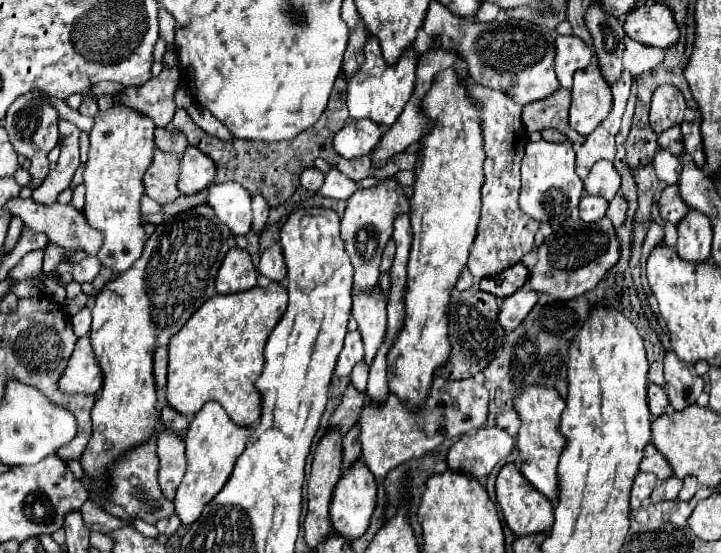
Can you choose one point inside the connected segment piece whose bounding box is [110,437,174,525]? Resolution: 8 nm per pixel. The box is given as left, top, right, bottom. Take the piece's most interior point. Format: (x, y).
(135, 487)

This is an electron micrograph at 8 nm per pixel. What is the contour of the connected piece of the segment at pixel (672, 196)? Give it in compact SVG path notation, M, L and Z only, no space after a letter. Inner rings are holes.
M670 185L660 193L658 199L660 205L660 215L664 221L672 221L678 223L686 213L688 213L688 205L684 203L684 199L678 193L678 185Z

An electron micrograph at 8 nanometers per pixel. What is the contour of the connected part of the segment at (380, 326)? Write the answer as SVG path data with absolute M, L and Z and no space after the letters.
M380 287L372 291L372 295L364 295L358 289L354 289L352 295L352 317L358 323L358 331L362 335L364 343L364 363L370 365L374 361L376 351L384 345L386 339L386 303L380 295Z

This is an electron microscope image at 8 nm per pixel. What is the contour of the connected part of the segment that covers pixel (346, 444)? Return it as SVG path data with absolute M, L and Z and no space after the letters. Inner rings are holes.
M354 425L346 435L344 435L344 441L342 441L342 469L348 469L352 467L358 459L360 459L360 441L358 441L358 435L360 435L360 429L358 425Z

